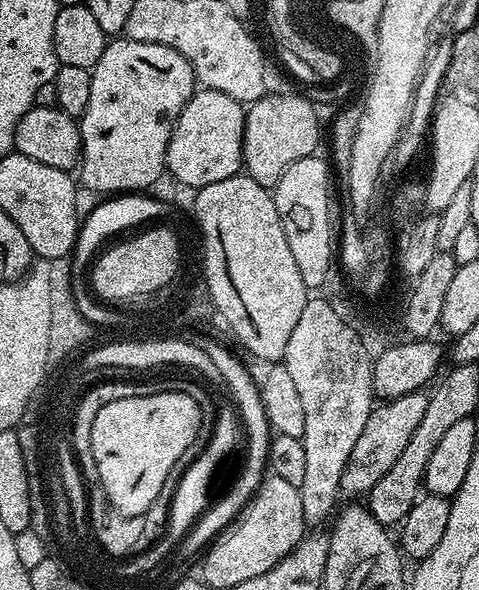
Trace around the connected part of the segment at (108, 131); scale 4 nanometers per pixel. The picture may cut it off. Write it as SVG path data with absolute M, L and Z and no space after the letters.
M116 38L90 71L90 103L78 118L79 183L92 192L104 192L100 194L151 189L148 187L165 175L172 127L198 88L190 62L170 46Z

